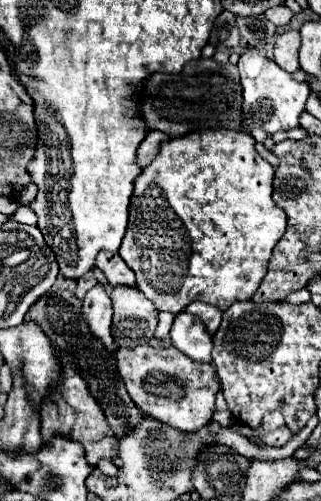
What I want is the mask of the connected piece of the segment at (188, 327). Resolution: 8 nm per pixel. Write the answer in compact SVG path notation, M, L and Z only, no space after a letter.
M180 312L174 318L172 330L170 330L170 338L176 350L180 350L182 354L186 354L188 358L196 360L196 362L212 362L212 338L206 332L206 328L202 326L202 322L198 322L198 318L194 318L192 314Z

